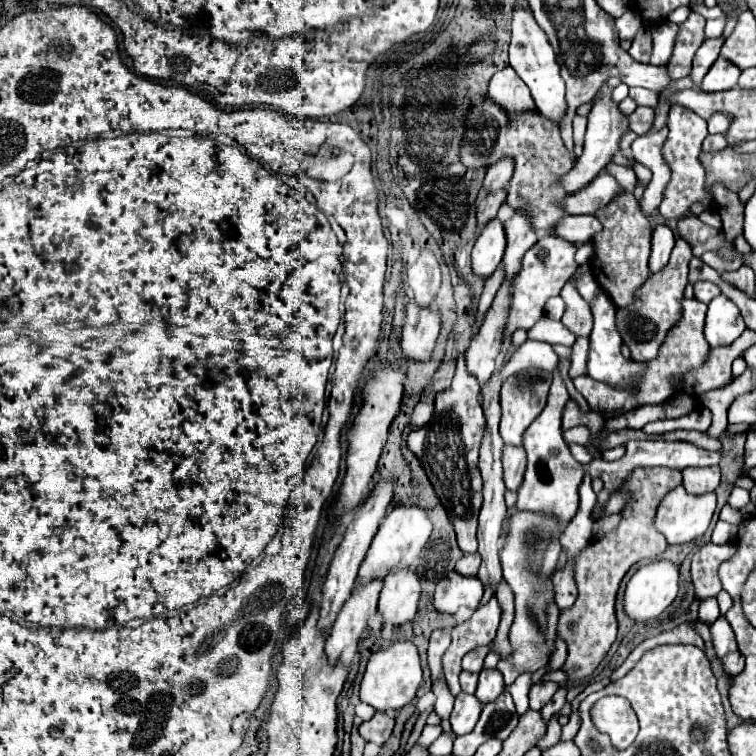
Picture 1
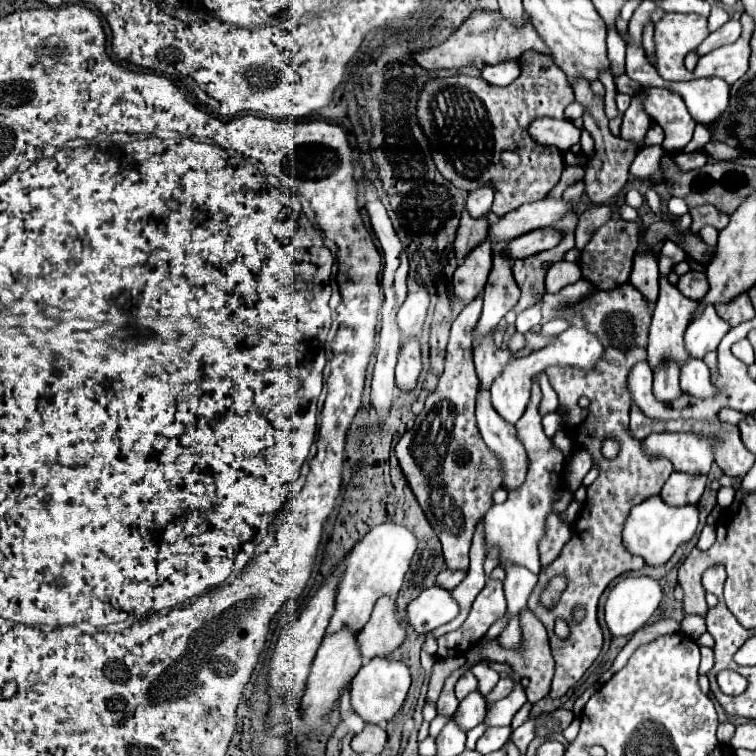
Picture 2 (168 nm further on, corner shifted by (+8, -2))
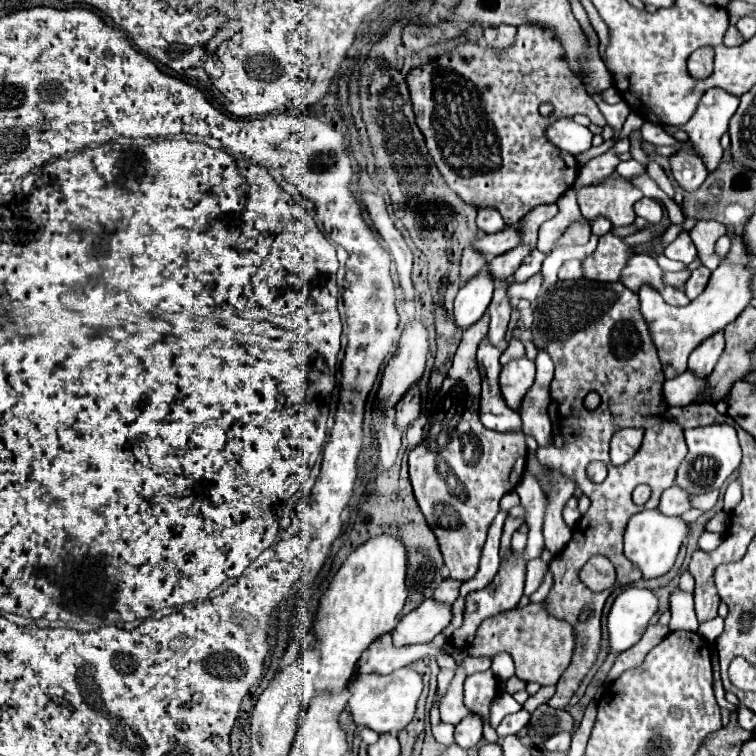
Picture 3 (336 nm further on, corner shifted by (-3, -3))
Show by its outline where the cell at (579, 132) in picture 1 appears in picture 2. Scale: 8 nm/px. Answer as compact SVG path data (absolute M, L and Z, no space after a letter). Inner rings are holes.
M535 119L535 123L529 127L531 137L541 145L557 147L559 151L571 149L575 143L579 143L581 129L577 129L569 119Z

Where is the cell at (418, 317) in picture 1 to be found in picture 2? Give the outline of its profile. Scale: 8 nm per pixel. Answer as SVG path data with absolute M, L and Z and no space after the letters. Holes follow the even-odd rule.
M409 339L403 343L397 369L395 369L395 381L397 387L409 391L415 387L417 377L421 373L421 343L417 339Z

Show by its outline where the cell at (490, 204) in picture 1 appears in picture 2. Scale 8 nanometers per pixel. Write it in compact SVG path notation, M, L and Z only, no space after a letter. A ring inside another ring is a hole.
M463 211L461 223L457 229L457 239L455 239L455 255L461 261L475 245L485 241L489 235L489 217L483 215L481 219L471 219L469 211Z

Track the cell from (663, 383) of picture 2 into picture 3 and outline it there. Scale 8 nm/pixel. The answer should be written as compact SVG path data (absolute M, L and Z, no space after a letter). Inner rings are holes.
M736 236L732 242L732 250L726 262L722 262L710 276L710 282L706 286L706 290L690 304L686 306L668 306L662 296L654 290L644 286L638 296L640 296L640 312L648 324L648 330L652 334L652 342L658 350L658 358L662 364L662 372L664 376L676 378L680 376L680 372L686 372L686 362L690 352L702 344L708 336L722 332L732 320L736 320L736 316L740 316L740 312L748 306L748 302L752 300L752 292L750 292L750 270L746 268L748 264L748 250L742 244L742 238Z

